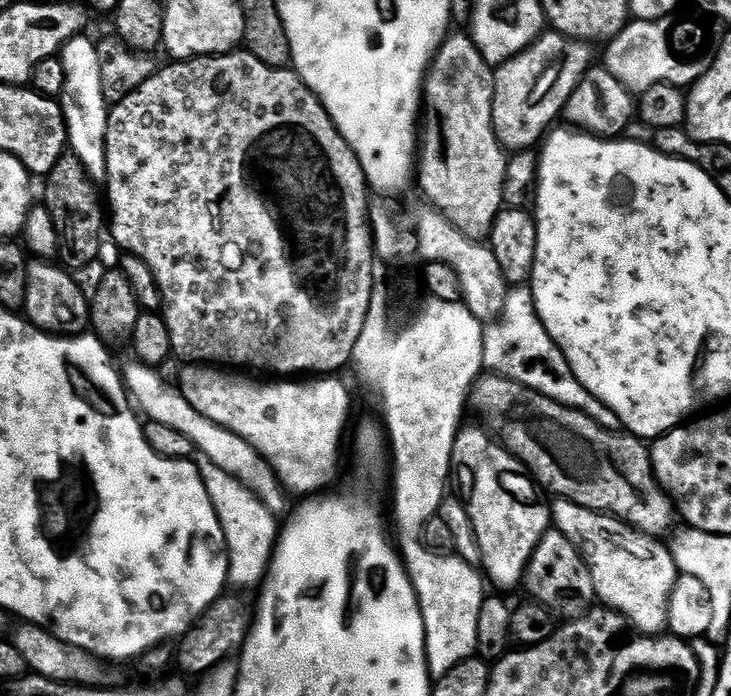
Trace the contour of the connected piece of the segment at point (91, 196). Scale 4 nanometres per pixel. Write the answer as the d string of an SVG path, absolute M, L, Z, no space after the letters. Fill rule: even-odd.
M65 154L58 158L58 162L48 171L46 177L48 185L44 188L44 200L48 213L54 218L54 226L60 235L62 260L69 269L84 268L92 264L100 256L100 243L106 240L106 212L102 207L102 196L96 193L97 185L88 175L88 167L73 154Z

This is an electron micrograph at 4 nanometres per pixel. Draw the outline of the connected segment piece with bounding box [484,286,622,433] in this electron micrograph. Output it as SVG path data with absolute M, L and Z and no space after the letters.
M509 287L503 315L484 333L484 366L491 373L518 382L528 392L537 392L564 408L573 408L586 414L606 430L614 433L621 431L618 414L614 414L614 410L610 410L594 394L590 394L590 390L586 390L586 386L582 386L578 378L574 378L570 362L566 362L562 350L558 350L550 334L546 334L546 326L542 326L542 318L538 318L531 287Z

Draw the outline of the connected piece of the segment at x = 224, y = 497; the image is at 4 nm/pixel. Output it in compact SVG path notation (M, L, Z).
M201 459L199 466L202 482L206 482L206 494L210 494L210 502L214 506L228 547L228 584L236 588L255 589L263 585L264 576L268 573L268 563L272 561L272 552L276 549L277 517L251 488L234 474L222 470L222 466L206 459Z

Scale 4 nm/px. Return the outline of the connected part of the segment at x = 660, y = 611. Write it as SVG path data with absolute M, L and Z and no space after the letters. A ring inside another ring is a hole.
M557 499L555 503L551 505L555 531L570 538L587 562L597 601L619 612L637 633L653 638L661 635L669 627L672 591L678 579L671 547L663 539L650 536L609 513L595 512L569 500Z

